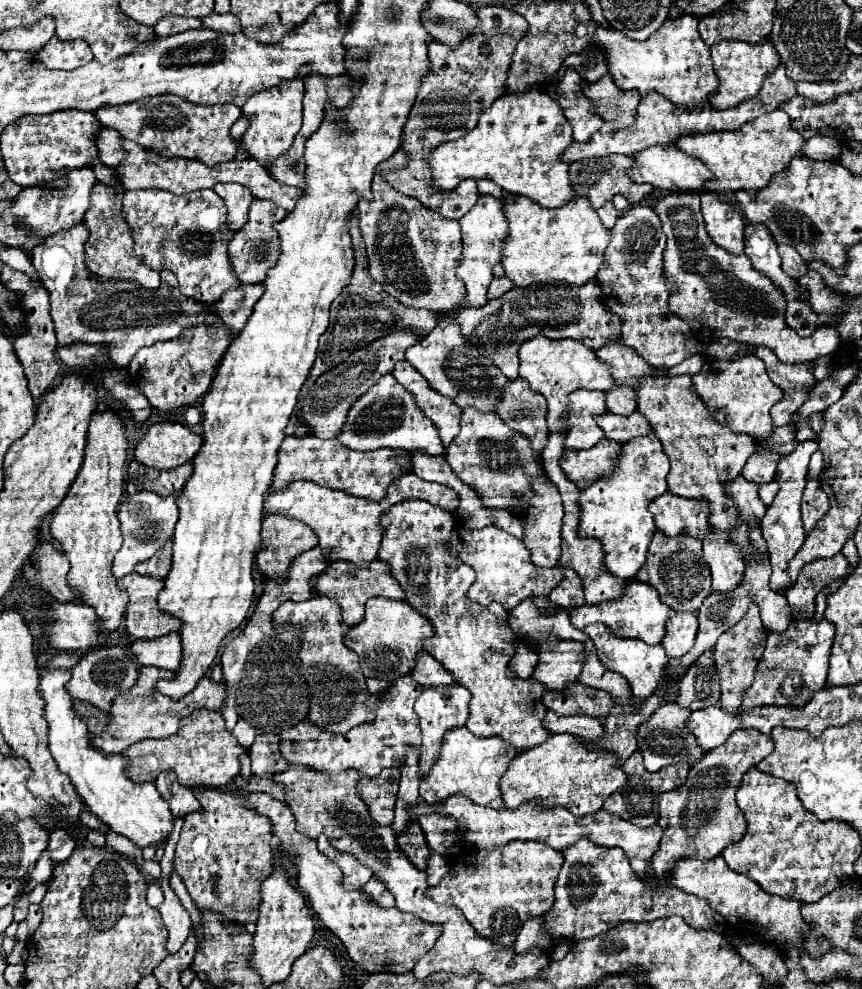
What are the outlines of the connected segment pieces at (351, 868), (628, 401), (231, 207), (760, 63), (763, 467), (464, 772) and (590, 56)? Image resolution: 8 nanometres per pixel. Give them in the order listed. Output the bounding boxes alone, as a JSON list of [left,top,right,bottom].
[[316,835,372,891],[606,385,636,415],[212,183,254,231],[710,41,778,109],[740,449,780,485],[420,727,518,809],[564,47,608,81]]

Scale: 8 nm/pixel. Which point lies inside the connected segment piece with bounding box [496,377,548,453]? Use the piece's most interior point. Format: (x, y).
(524, 410)

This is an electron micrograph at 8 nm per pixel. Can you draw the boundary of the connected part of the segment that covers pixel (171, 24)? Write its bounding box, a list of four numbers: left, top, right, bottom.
[154,15,200,37]

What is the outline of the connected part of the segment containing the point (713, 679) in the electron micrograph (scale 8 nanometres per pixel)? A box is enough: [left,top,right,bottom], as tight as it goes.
[678,649,720,711]

